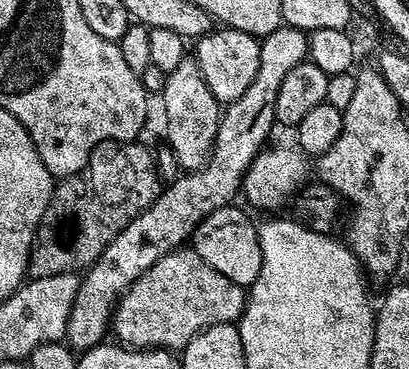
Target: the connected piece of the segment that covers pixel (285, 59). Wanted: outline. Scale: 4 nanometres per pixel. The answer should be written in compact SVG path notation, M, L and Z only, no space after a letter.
M281 25L274 29L274 33L260 39L258 73L254 73L250 89L223 108L207 164L199 171L177 174L161 190L160 196L141 215L134 217L134 221L130 221L130 225L126 225L126 229L122 229L122 233L118 233L118 237L114 237L114 241L110 241L110 245L106 245L101 255L83 272L66 325L69 347L83 353L105 342L107 335L104 334L109 334L116 305L131 283L142 277L154 261L183 248L206 216L229 206L235 200L232 198L241 194L245 173L256 154L265 150L268 134L277 126L276 106L282 77L286 77L294 65L307 59L308 35L296 27Z

